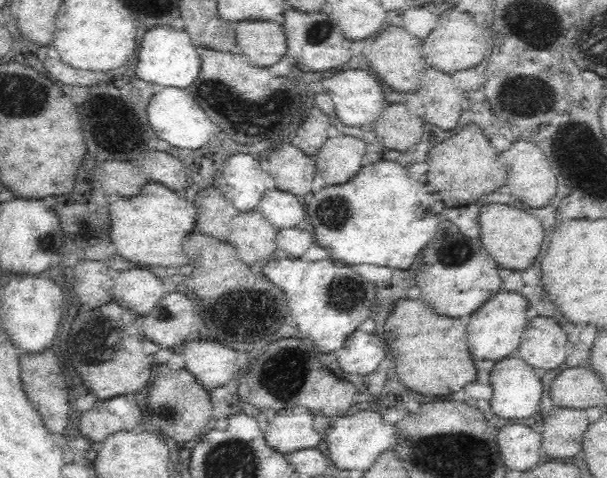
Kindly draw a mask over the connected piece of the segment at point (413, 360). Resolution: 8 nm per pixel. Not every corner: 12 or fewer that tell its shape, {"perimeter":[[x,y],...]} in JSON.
{"perimeter":[[398,300],[384,330],[400,382],[448,396],[476,380],[466,324]]}

